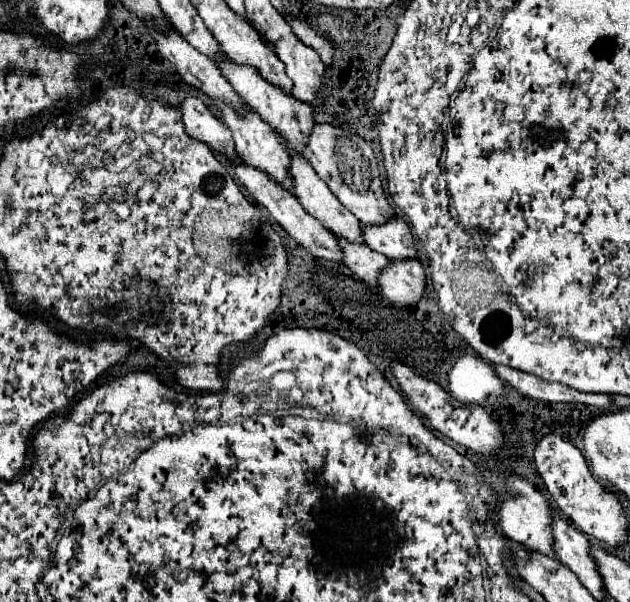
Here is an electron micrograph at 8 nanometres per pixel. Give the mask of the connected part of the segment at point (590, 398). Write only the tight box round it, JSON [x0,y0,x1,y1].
[494,365,608,407]

